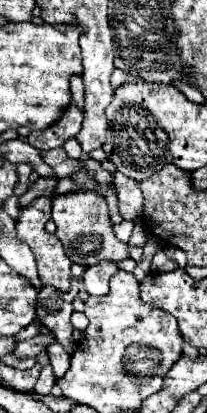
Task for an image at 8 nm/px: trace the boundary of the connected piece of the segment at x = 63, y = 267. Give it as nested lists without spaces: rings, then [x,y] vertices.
[[[50,197],[34,199],[34,201],[20,213],[20,219],[16,221],[16,235],[20,235],[20,241],[24,241],[24,243],[32,249],[32,253],[34,253],[34,257],[36,257],[40,281],[46,283],[46,285],[54,285],[54,287],[56,287],[58,291],[62,291],[62,293],[68,293],[70,281],[72,281],[72,275],[70,275],[70,265],[72,265],[72,261],[68,259],[66,249],[64,249],[64,245],[60,243],[60,239],[56,239],[54,235],[50,235],[50,233],[44,231],[44,225],[46,225],[46,221],[50,219],[50,203],[52,203]]]

